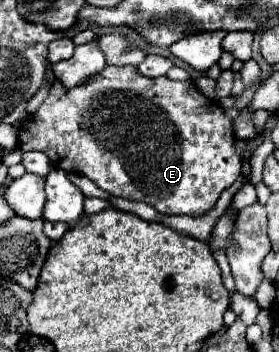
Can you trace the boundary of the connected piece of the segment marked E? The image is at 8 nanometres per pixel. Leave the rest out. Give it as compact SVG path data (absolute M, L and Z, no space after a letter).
M106 64L106 68L88 78L88 82L82 82L80 86L68 90L64 84L60 84L60 80L56 80L52 84L52 90L48 94L48 98L42 102L42 106L32 114L32 120L26 120L20 128L20 136L18 136L18 148L22 152L30 152L30 150L38 150L44 152L54 168L66 170L66 172L78 172L84 174L86 178L90 178L98 188L106 190L112 196L120 196L120 198L128 198L128 200L140 200L150 204L154 210L162 212L162 214L186 214L186 216L202 216L206 214L210 208L214 208L214 204L218 202L220 194L232 186L238 176L240 176L240 158L234 152L234 128L232 128L232 120L224 114L224 110L208 100L194 82L174 82L166 76L160 78L148 78L144 74L138 72L136 66L110 66Z

